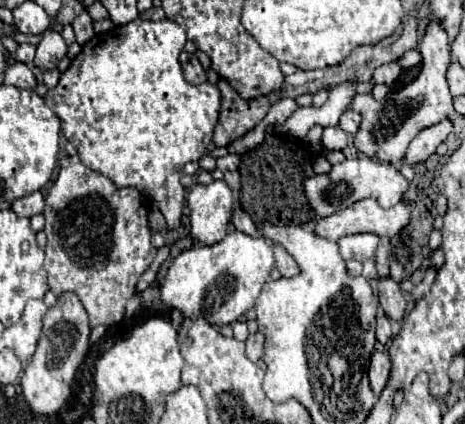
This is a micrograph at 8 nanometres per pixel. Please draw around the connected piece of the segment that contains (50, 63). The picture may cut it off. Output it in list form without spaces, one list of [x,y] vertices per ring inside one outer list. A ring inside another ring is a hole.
[[[47,29],[43,33],[43,41],[37,45],[37,55],[33,65],[39,69],[57,69],[59,61],[67,55],[67,45],[61,37],[61,33],[55,33],[51,29]]]

